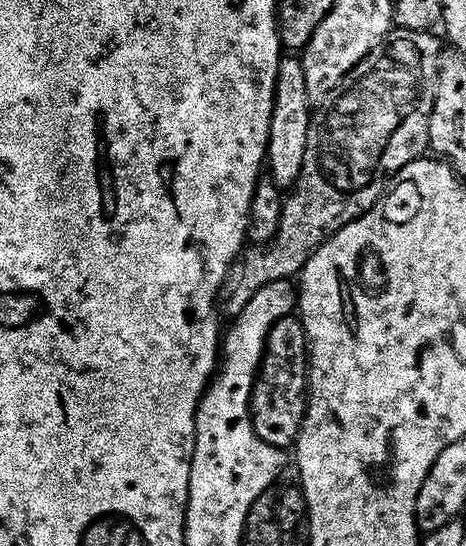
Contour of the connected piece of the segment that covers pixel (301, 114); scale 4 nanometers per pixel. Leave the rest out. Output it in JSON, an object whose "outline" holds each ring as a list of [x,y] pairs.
{"outline":[[[281,57],[278,64],[278,80],[274,92],[274,108],[270,122],[270,136],[268,137],[268,152],[266,155],[266,168],[271,178],[281,188],[295,186],[306,156],[306,132],[310,128],[314,110],[310,105],[310,99],[306,92],[306,76],[302,72],[302,64],[299,57]]]}

